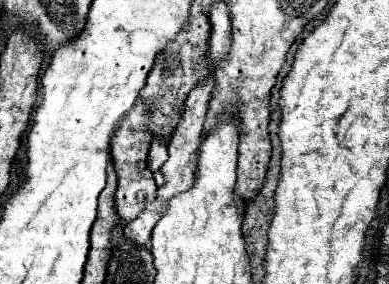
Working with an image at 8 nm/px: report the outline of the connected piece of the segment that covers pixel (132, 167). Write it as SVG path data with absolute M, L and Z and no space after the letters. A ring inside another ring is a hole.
M138 100L132 108L132 112L128 112L128 116L124 116L124 120L120 120L120 128L116 128L114 136L112 136L112 148L110 154L114 158L114 166L116 166L116 174L118 174L118 190L116 190L116 210L118 216L122 218L122 222L130 222L134 220L144 206L138 204L136 194L144 192L146 194L146 202L152 202L156 196L156 182L152 172L146 166L146 156L150 150L150 142L152 142L152 134L146 132L146 122L148 122L148 110L150 110L152 102L146 100Z

